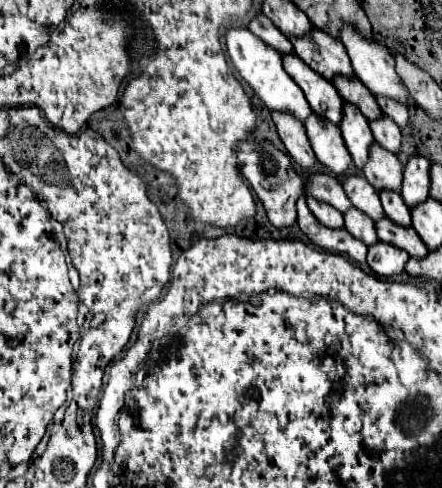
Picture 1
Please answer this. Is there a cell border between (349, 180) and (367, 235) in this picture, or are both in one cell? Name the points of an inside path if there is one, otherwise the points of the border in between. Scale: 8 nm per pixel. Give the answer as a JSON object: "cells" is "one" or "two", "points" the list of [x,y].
{"cells":"two","points":[[352,206],[357,207],[358,209],[360,209],[360,211],[366,213],[366,215],[369,215],[371,217],[371,220],[374,220],[375,222]]}

